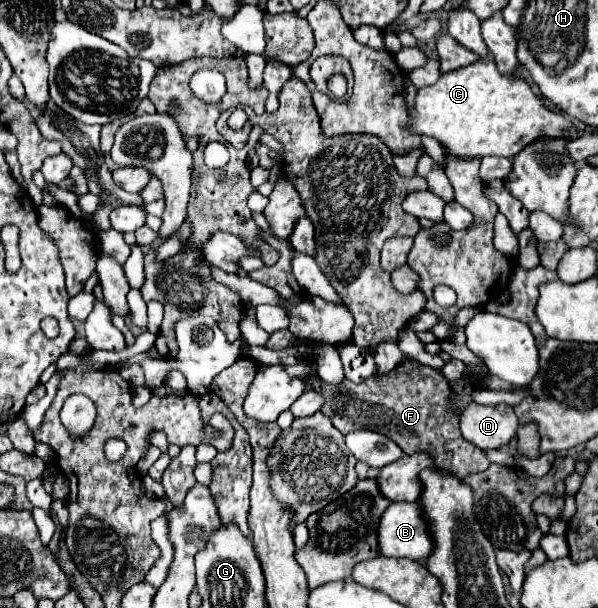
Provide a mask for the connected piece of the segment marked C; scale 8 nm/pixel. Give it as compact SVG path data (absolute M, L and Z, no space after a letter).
M477 60L465 68L441 74L441 78L433 86L425 86L417 90L415 96L415 114L409 116L407 130L417 136L431 136L435 138L443 148L447 156L453 158L485 158L485 156L505 156L513 158L525 144L531 144L537 140L537 136L549 134L549 136L567 136L571 128L571 122L565 114L549 112L541 100L531 92L529 84L525 80L519 80L515 76L503 76L497 72L497 66L493 60L483 62Z

